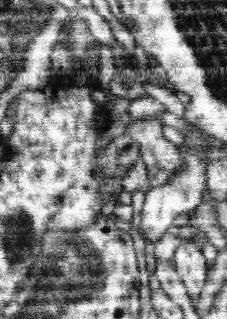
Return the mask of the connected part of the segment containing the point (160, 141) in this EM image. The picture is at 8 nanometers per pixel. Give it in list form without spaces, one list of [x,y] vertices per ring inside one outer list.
[[[158,118],[149,123],[130,125],[125,134],[140,145],[140,159],[148,167],[148,186],[151,190],[166,184],[172,175],[188,166],[178,146],[164,137],[164,127]]]

